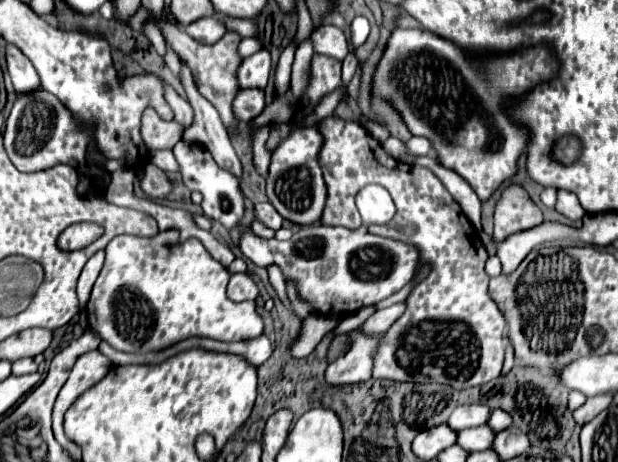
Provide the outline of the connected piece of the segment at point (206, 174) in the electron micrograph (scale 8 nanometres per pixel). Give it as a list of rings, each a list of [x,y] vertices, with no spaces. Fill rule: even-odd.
[[[178,142],[174,146],[174,156],[176,156],[176,162],[180,166],[180,174],[182,174],[182,182],[184,186],[192,192],[200,192],[202,194],[202,210],[204,214],[210,218],[210,220],[216,220],[220,222],[224,228],[232,230],[236,228],[242,218],[244,218],[244,194],[240,190],[240,182],[238,182],[238,176],[234,176],[232,172],[220,168],[212,154],[206,150],[204,144],[200,142]]]

